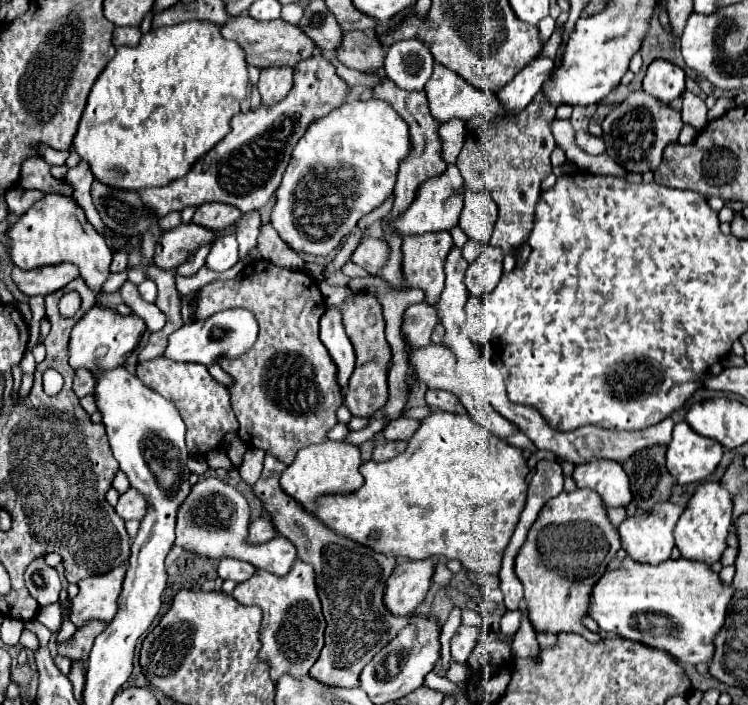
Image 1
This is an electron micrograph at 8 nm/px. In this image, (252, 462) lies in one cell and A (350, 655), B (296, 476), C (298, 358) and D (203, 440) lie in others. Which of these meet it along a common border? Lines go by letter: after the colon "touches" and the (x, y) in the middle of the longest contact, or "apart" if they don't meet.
A: touches (261, 470)
B: apart
C: touches (258, 448)
D: apart

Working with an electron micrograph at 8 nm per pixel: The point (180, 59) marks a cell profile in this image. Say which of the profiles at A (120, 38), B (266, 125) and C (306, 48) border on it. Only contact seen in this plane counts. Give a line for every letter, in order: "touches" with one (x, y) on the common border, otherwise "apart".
A: touches (131, 46)
B: touches (199, 159)
C: touches (236, 43)

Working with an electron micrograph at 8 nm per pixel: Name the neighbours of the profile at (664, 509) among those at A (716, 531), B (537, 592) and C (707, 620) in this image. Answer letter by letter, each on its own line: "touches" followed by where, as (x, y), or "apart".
A: touches (675, 525)
B: touches (620, 537)
C: touches (647, 563)

